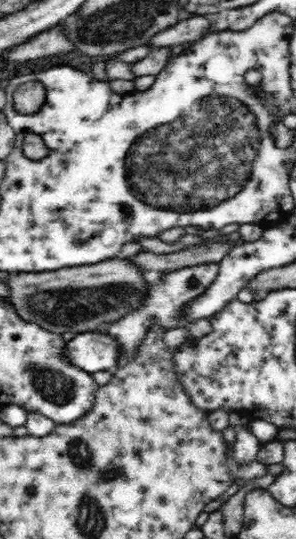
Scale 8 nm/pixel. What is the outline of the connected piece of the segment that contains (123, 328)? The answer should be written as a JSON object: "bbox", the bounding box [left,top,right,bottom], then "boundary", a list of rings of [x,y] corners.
{"bbox":[104,262,219,367],"boundary":[[[213,262],[212,264],[190,266],[179,269],[177,272],[167,273],[167,276],[161,282],[151,286],[149,296],[145,298],[141,308],[137,307],[135,311],[131,311],[131,314],[124,315],[117,322],[109,323],[104,332],[108,336],[114,337],[115,342],[120,344],[120,356],[117,367],[126,365],[128,361],[134,361],[139,354],[139,346],[142,344],[143,338],[145,338],[145,334],[147,334],[147,330],[150,330],[151,326],[160,325],[162,328],[185,326],[185,324],[177,322],[177,314],[181,312],[181,308],[185,304],[188,306],[191,304],[191,298],[198,298],[205,293],[205,290],[217,279],[218,272],[219,265],[217,262]]]}

